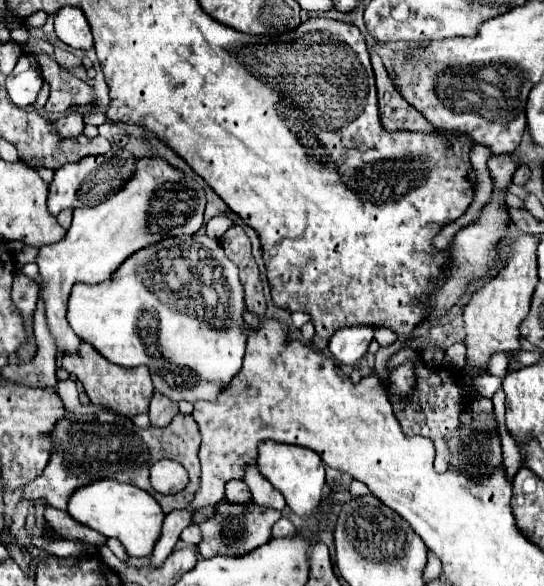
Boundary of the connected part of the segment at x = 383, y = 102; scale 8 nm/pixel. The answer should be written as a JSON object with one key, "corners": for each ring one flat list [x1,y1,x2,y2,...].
{"corners":[[378,55,372,57,372,67,376,73,376,87,378,87,378,109,380,109,380,121,386,131,436,131,402,95,394,89,382,59]]}

